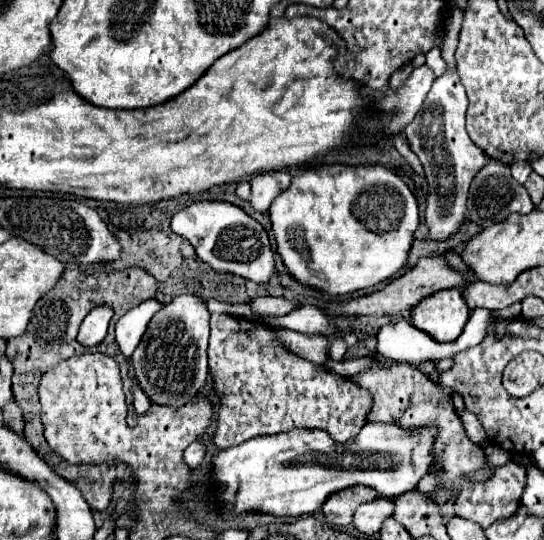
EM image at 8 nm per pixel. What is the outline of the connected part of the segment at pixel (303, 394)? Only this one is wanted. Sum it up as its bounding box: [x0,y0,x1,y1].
[209,314,371,448]

